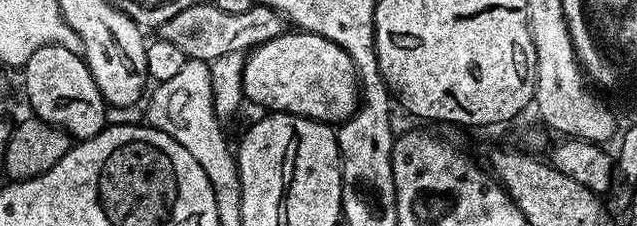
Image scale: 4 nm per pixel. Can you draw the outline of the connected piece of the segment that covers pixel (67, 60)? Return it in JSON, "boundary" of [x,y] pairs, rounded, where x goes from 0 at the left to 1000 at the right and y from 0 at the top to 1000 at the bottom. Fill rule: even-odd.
{"boundary":[[[66,204],[38,279],[33,327],[42,438],[55,487],[50,491],[53,522],[93,562],[118,624],[144,615],[170,558],[171,460],[162,434],[135,265],[113,221],[102,217],[100,204]]]}

